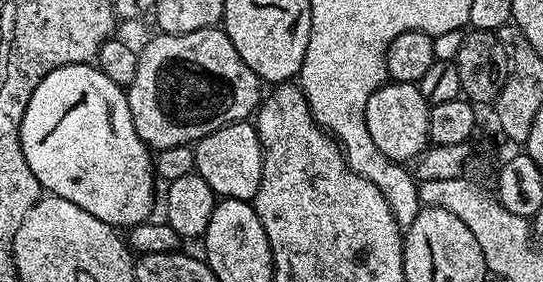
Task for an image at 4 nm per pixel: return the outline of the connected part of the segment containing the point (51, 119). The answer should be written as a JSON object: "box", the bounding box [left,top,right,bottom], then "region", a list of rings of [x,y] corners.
{"box":[20,64,156,227],"region":[[[93,64],[65,65],[44,75],[36,91],[32,91],[20,127],[24,159],[28,159],[28,167],[32,167],[32,175],[36,175],[43,190],[60,199],[68,199],[68,203],[76,203],[76,207],[88,211],[88,215],[96,215],[96,219],[115,227],[151,220],[156,186],[152,153],[140,135],[136,135],[126,95],[123,86],[112,83],[112,79]]]}

